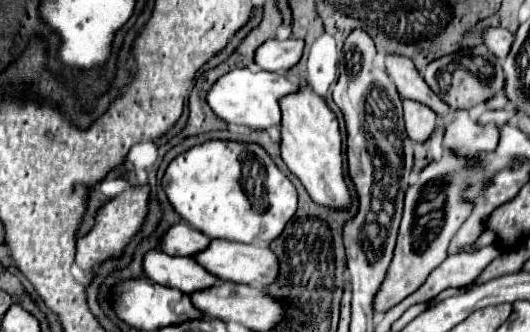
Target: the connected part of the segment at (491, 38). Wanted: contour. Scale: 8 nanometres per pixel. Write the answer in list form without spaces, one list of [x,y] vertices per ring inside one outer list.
[[[486,27],[482,31],[482,41],[492,55],[496,55],[498,59],[504,59],[510,51],[510,43],[514,41],[514,35],[502,27]]]

